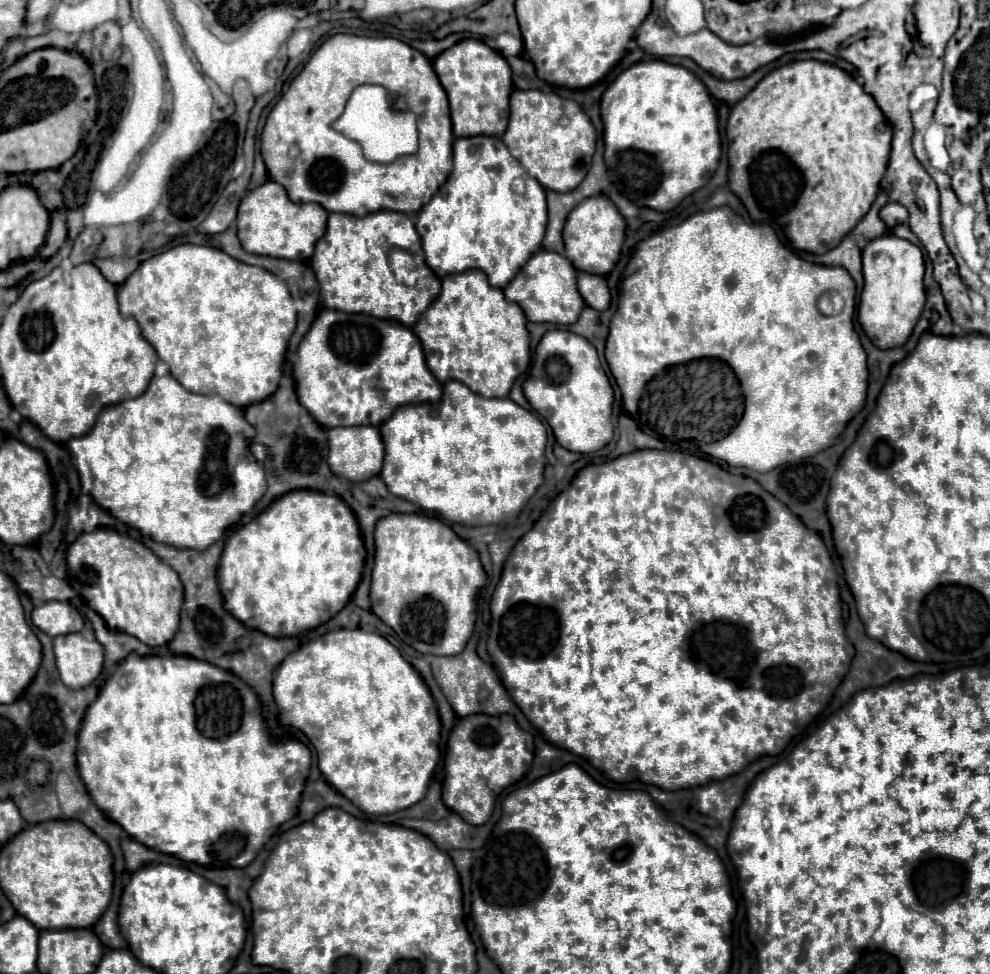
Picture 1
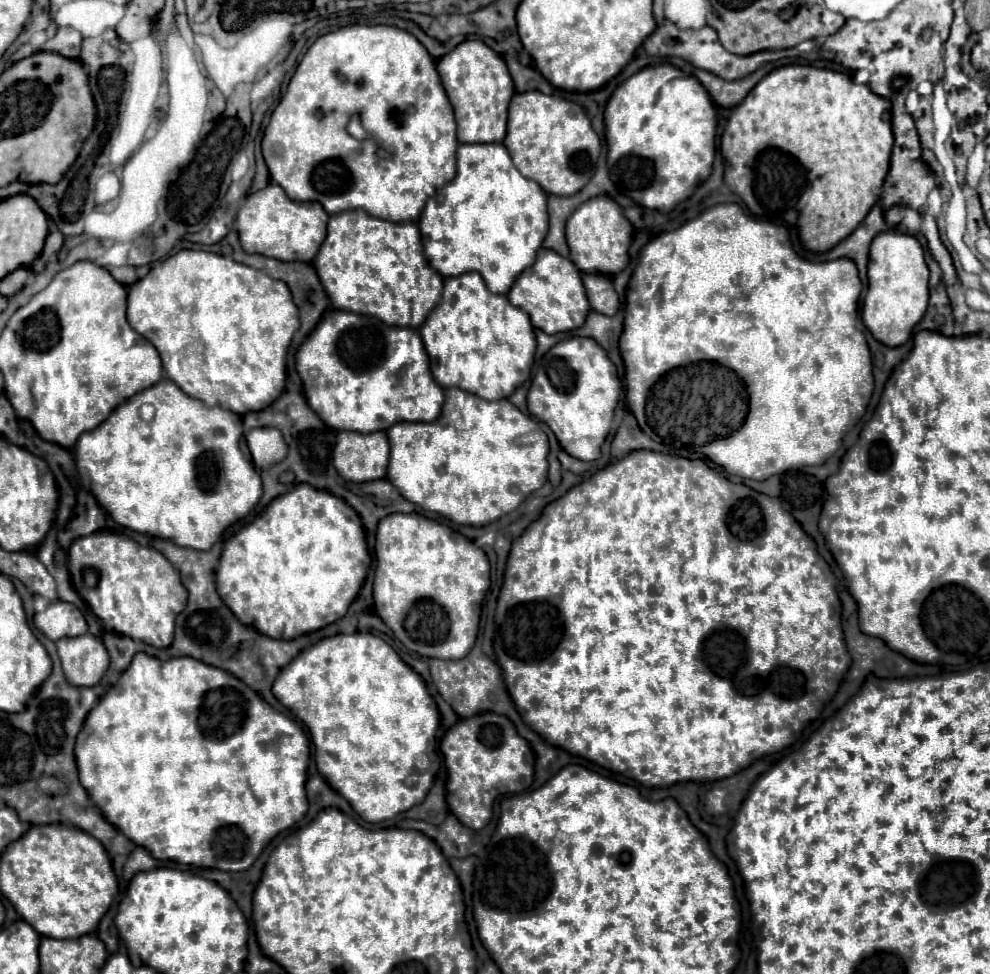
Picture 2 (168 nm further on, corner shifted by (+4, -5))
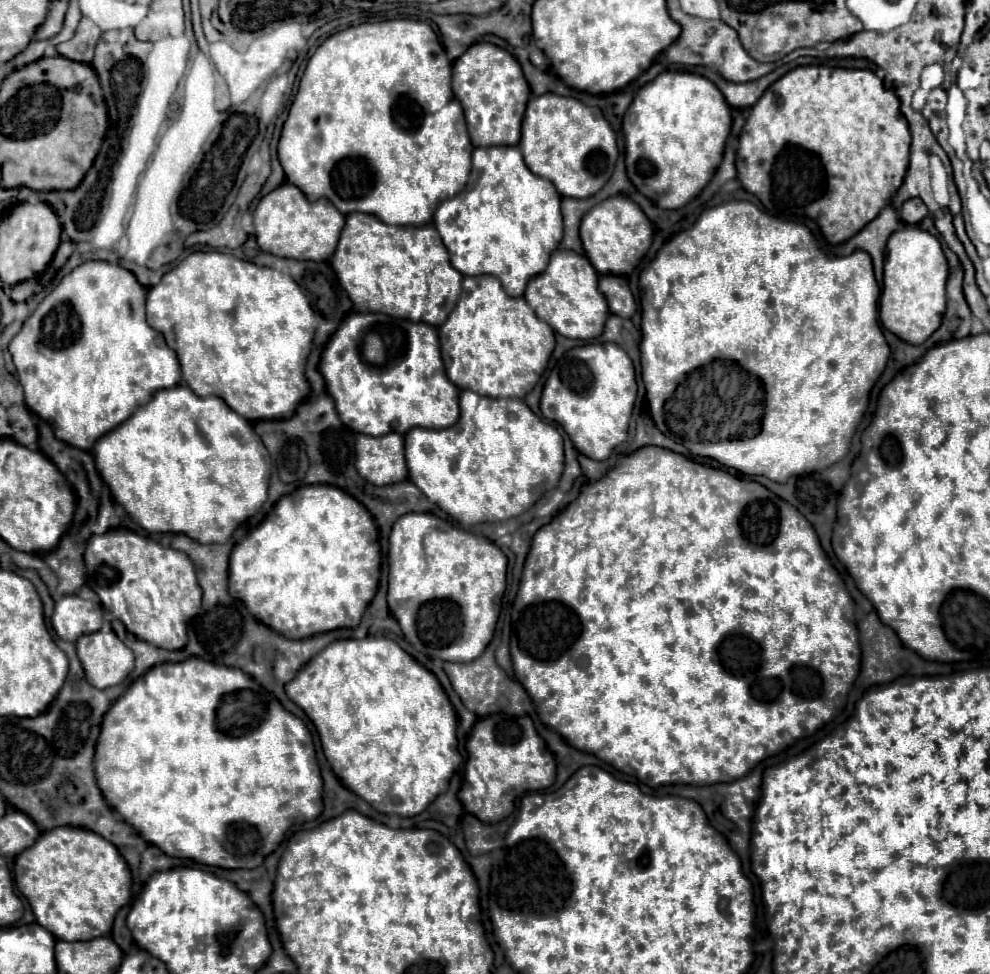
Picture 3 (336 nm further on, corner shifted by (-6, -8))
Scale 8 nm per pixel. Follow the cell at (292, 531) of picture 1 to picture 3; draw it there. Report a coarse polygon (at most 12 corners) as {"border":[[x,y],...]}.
{"border":[[328,484],[230,554],[230,596],[290,640],[356,628],[378,528]]}

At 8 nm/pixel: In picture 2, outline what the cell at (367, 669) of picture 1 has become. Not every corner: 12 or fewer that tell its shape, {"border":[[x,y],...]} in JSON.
{"border":[[368,632],[326,637],[272,693],[364,821],[424,801],[440,713]]}

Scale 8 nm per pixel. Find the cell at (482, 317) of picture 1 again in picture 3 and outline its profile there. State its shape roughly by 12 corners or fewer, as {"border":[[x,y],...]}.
{"border":[[490,274],[438,336],[450,382],[524,398],[554,330]]}

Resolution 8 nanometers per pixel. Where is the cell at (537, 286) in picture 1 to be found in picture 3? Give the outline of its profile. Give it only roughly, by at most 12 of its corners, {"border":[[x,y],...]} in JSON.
{"border":[[552,252],[524,300],[554,332],[600,336],[608,318],[598,272]]}

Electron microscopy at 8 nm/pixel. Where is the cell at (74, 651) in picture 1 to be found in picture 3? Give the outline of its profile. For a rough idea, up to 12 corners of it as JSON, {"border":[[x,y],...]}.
{"border":[[112,630],[80,636],[76,652],[94,688],[116,686],[134,654]]}

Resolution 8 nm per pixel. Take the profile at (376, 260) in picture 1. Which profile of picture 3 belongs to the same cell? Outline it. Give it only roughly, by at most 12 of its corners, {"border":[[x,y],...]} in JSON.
{"border":[[346,216],[356,312],[440,326],[462,274],[432,224]]}

